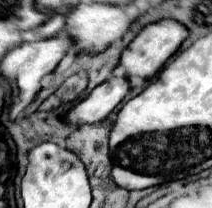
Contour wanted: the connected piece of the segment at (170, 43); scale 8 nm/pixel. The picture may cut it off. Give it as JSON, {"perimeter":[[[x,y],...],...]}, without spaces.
{"perimeter":[[[173,19],[151,23],[121,53],[119,67],[123,67],[127,79],[151,79],[179,49],[185,37],[187,29]]]}

